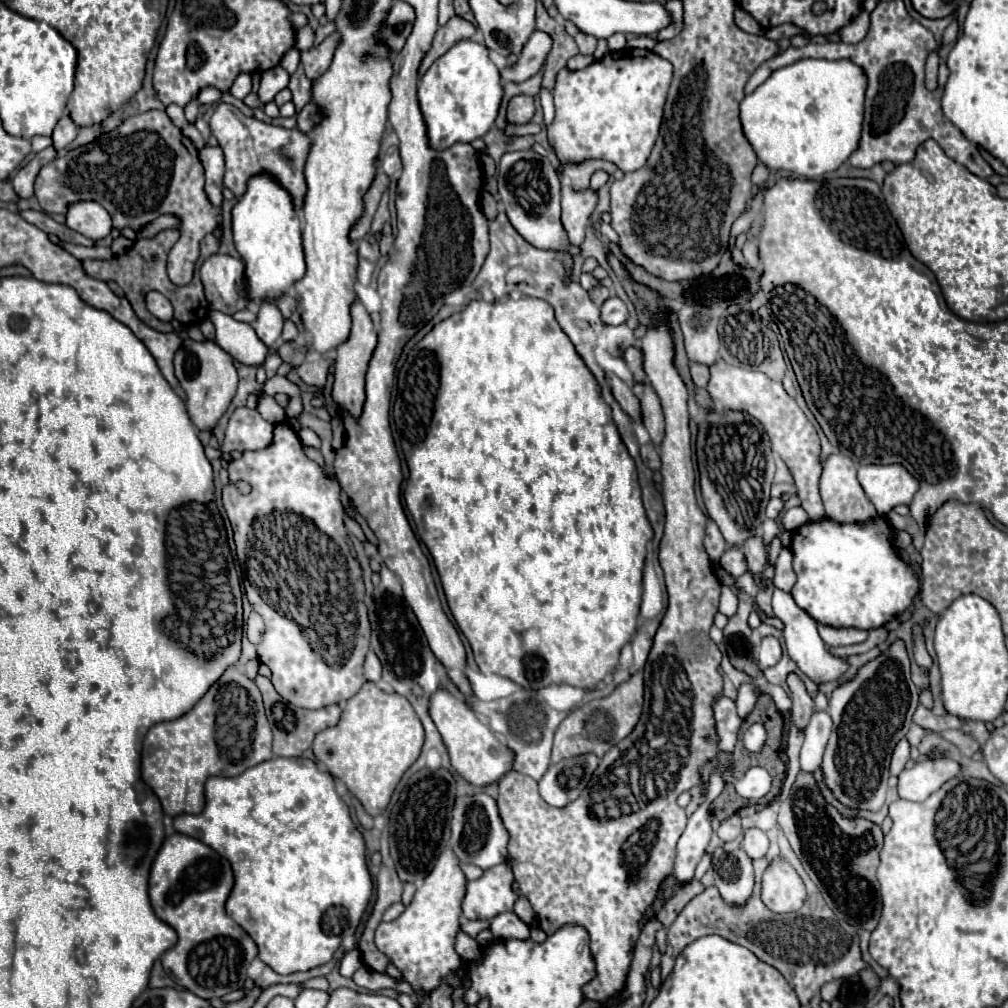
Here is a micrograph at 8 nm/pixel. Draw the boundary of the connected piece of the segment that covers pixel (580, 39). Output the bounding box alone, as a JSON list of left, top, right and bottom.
[565,22,597,54]

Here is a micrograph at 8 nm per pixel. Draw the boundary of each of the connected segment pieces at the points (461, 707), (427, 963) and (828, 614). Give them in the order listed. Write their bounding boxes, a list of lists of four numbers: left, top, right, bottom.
[[429,688,513,786],[375,848,467,998],[791,516,919,630]]

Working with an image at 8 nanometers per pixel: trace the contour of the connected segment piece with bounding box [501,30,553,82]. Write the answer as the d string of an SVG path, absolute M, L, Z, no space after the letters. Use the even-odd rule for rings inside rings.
M535 30L531 34L531 38L527 40L527 44L523 46L519 62L511 68L501 70L501 78L511 80L511 82L523 82L523 80L535 76L541 70L541 66L545 64L545 58L551 52L551 46L553 46L553 38L547 32Z

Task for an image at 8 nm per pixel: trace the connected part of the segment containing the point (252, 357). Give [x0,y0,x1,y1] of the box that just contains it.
[209,314,267,364]

